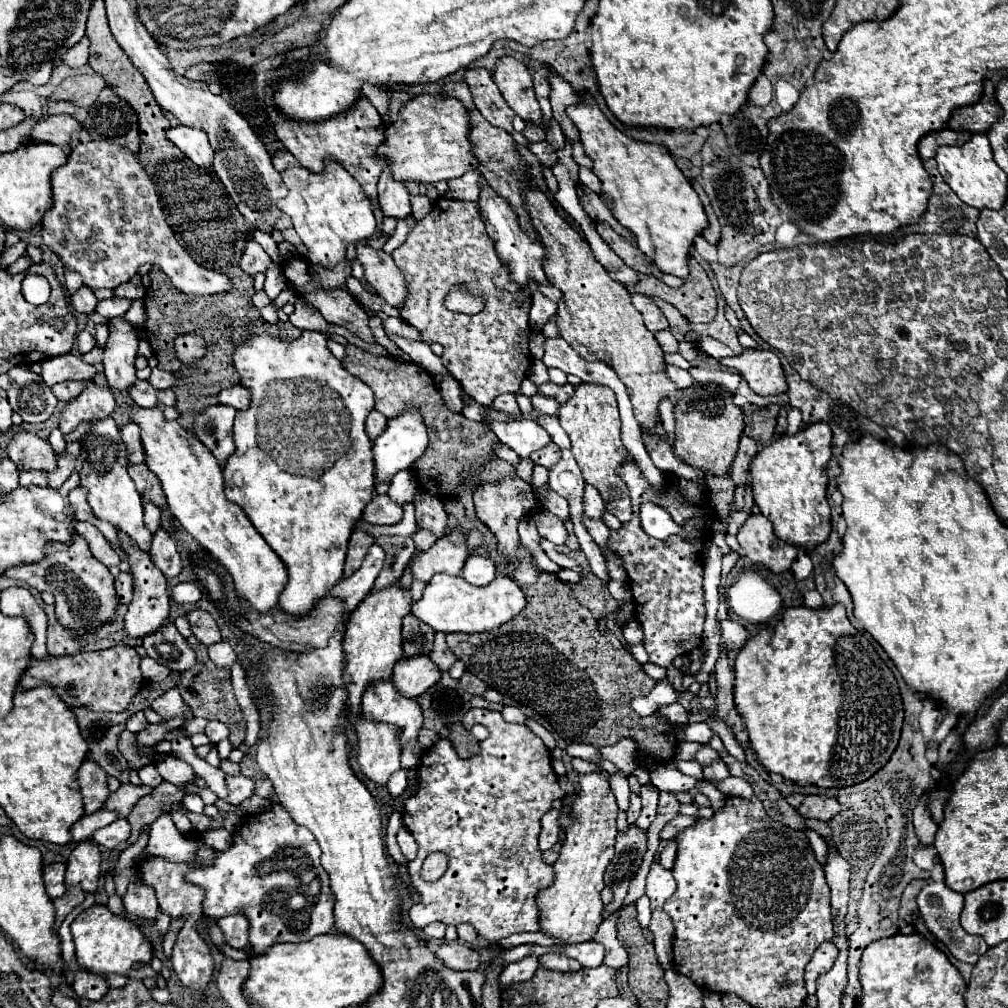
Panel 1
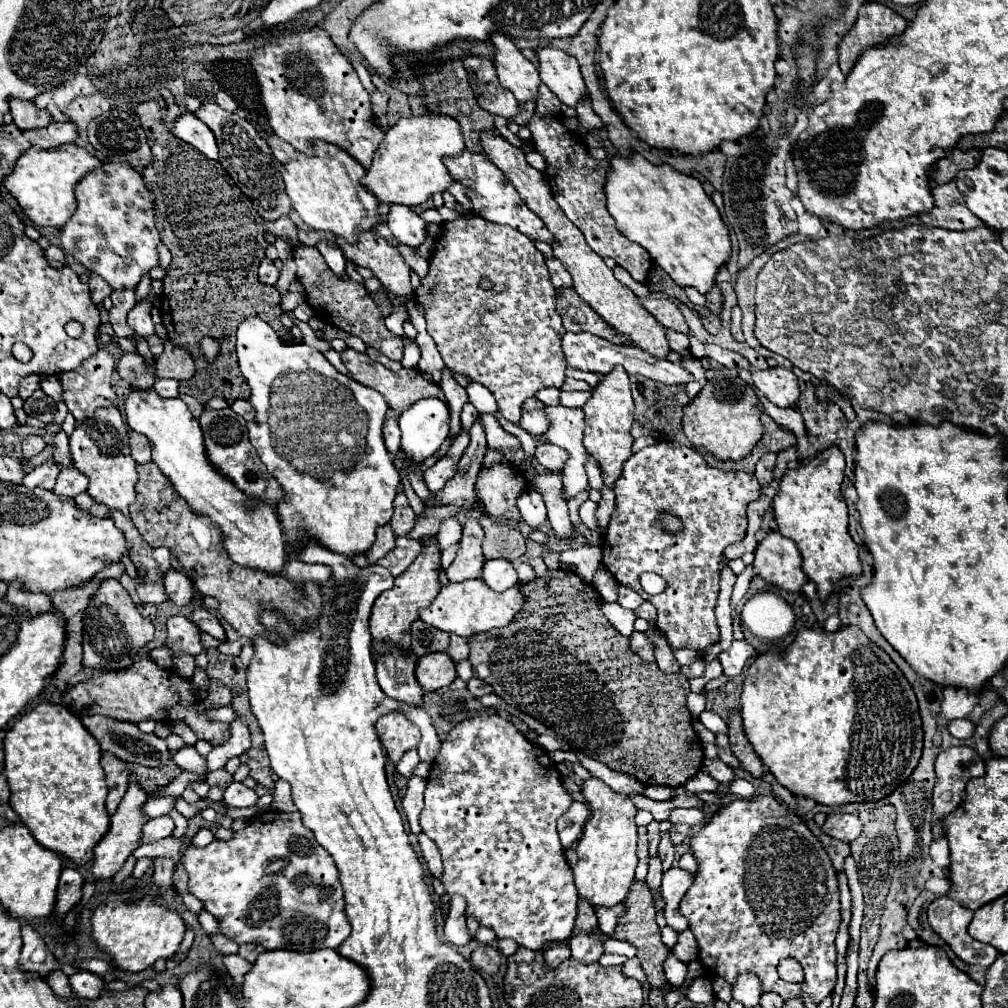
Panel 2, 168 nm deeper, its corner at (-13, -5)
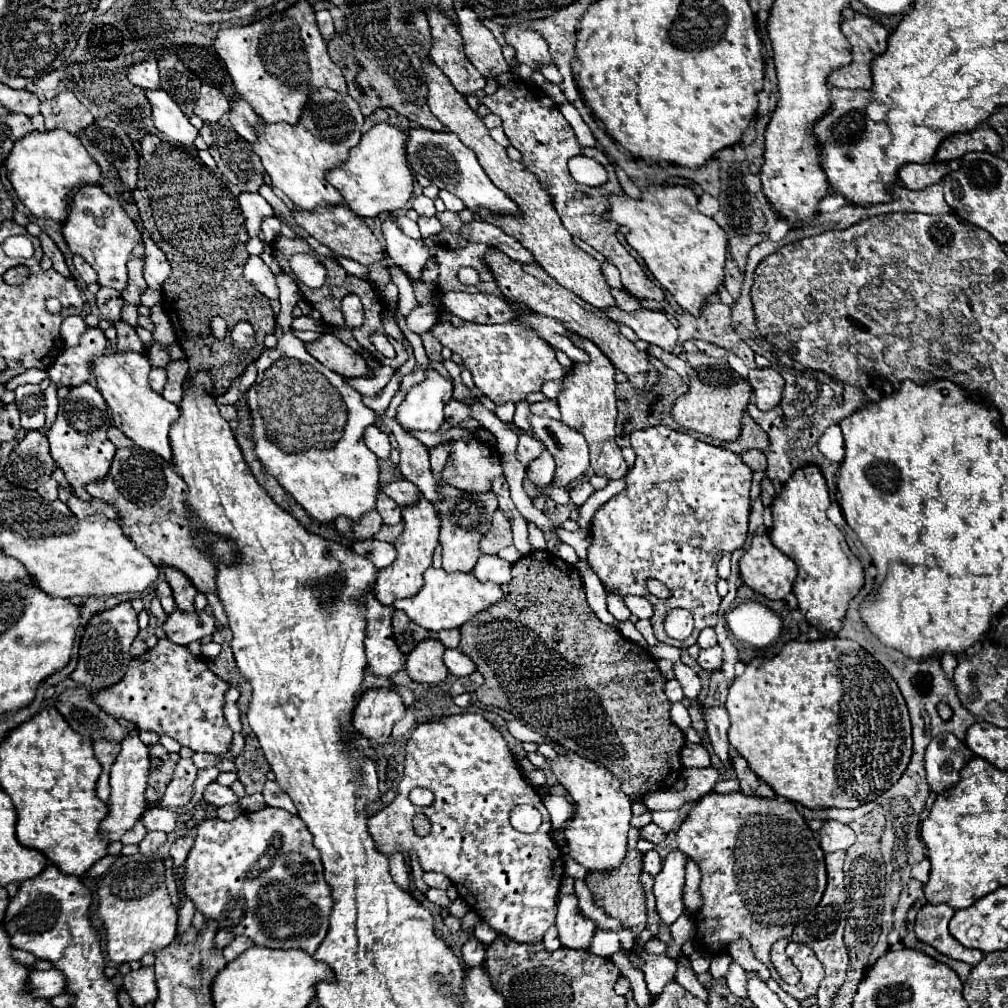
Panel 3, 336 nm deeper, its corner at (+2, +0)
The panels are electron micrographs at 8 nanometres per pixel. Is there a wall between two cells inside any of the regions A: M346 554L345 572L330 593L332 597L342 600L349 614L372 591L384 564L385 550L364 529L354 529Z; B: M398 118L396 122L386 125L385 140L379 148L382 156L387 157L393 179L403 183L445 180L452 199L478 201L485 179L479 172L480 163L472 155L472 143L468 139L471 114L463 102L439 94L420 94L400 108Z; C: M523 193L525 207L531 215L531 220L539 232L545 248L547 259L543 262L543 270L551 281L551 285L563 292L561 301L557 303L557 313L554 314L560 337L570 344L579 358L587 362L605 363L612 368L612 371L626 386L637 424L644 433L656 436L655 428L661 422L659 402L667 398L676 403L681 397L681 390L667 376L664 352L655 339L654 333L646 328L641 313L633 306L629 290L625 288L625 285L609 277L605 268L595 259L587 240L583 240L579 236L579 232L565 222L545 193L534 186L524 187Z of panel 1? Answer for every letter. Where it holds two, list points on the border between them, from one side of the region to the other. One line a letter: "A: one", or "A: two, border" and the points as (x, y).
A: two, border (375, 543), (366, 551), (360, 565), (350, 575), (342, 579)
B: two, border (478, 170), (467, 171), (447, 181)
C: one

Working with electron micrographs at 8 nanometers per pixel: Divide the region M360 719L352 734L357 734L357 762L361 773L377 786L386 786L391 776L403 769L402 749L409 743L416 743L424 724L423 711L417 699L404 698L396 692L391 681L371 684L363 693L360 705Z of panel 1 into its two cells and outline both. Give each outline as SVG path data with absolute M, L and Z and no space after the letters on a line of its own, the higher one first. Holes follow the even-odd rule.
M391 681L371 684L363 693L360 711L360 718L395 727L400 749L418 741L424 724L417 699L400 696Z
M360 718L352 734L357 734L354 741L361 773L377 786L386 786L391 776L403 769L397 729Z

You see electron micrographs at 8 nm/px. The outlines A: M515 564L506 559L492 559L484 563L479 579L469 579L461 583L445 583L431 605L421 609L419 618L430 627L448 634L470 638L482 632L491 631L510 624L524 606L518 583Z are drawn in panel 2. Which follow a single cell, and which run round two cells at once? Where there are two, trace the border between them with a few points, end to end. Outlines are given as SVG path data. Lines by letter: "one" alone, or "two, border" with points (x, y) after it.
A: two, border (480, 578), (496, 591), (517, 585)

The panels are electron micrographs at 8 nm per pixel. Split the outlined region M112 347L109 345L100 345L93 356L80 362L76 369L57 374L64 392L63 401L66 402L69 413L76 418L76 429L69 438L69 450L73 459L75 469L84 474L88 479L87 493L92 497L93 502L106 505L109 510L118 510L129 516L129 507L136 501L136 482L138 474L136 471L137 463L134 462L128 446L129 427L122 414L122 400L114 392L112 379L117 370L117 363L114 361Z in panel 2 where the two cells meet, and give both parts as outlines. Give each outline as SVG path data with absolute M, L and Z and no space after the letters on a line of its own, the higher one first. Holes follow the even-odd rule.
M100 345L96 353L80 362L76 369L57 374L64 392L63 401L66 402L69 413L76 418L75 421L89 419L98 408L122 409L122 400L116 395L111 385L112 373L117 370L117 363L114 360L112 347Z
M98 408L87 420L76 421L69 438L69 450L75 469L88 479L87 493L93 502L106 505L109 510L118 510L129 516L129 507L136 501L137 463L128 446L129 427L122 409Z

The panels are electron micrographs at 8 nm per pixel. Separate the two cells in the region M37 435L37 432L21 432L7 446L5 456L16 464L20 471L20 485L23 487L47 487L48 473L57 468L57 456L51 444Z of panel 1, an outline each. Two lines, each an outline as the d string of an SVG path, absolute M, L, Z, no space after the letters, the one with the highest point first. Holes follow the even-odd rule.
M21 432L7 446L5 456L16 464L19 471L44 470L51 473L57 468L57 456L51 444L37 435L37 432Z
M27 470L27 471L20 471L20 485L23 487L31 487L31 486L38 486L38 487L47 487L48 485L48 473L44 472L44 470Z

